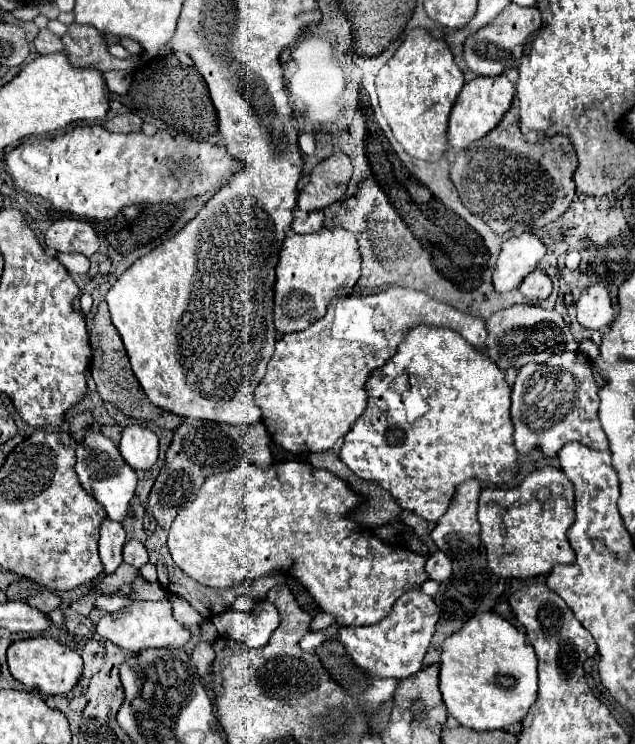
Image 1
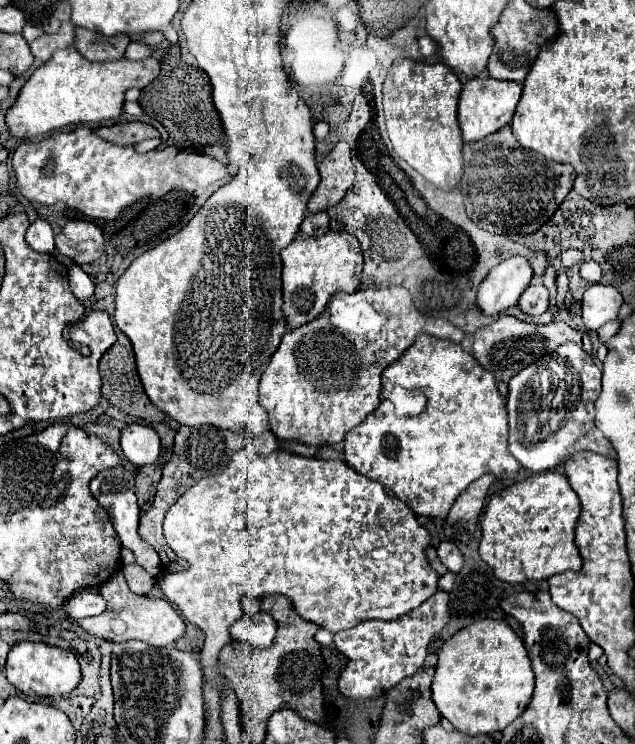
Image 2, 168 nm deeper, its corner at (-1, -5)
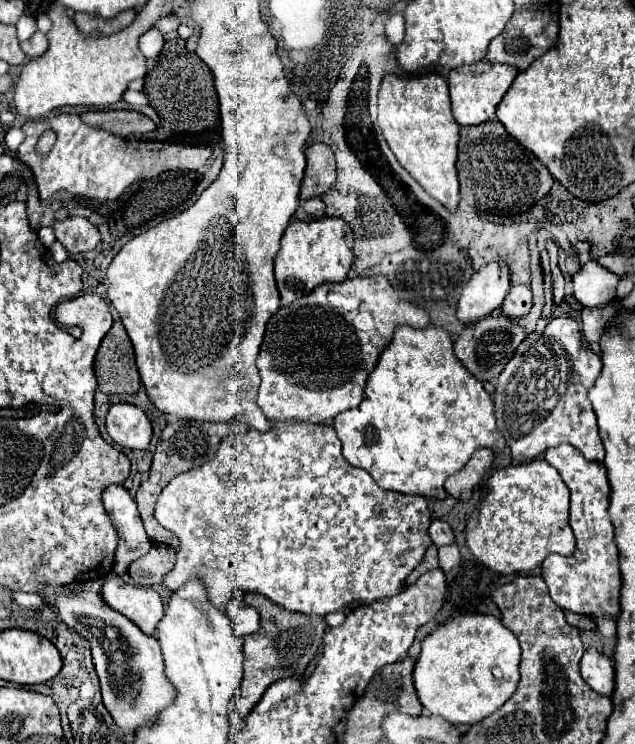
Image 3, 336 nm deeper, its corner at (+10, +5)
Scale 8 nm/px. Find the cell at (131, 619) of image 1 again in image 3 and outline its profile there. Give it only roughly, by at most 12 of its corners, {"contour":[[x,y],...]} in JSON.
{"contour":[[114,570],[102,600],[144,634],[164,616],[154,588],[132,586]]}

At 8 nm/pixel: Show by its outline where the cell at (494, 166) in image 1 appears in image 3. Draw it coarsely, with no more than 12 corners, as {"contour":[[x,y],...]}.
{"contour":[[498,120],[460,128],[462,202],[522,214],[554,184]]}

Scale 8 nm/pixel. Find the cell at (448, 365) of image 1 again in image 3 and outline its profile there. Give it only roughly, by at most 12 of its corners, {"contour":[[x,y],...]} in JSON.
{"contour":[[398,326],[342,454],[384,490],[444,500],[494,402],[438,326]]}

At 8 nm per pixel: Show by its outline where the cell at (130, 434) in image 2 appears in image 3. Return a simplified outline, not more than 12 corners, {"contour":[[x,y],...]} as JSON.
{"contour":[[112,404],[106,428],[116,444],[148,448],[148,416],[132,404]]}

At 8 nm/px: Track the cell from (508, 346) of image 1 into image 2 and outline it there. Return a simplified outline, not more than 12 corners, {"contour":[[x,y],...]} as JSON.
{"contour":[[501,314],[475,332],[473,356],[495,380],[565,342],[591,354],[589,332]]}

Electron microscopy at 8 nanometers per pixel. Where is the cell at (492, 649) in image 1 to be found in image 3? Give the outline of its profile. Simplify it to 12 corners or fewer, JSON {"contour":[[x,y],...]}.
{"contour":[[462,614],[422,642],[414,686],[450,724],[514,694],[516,636]]}

